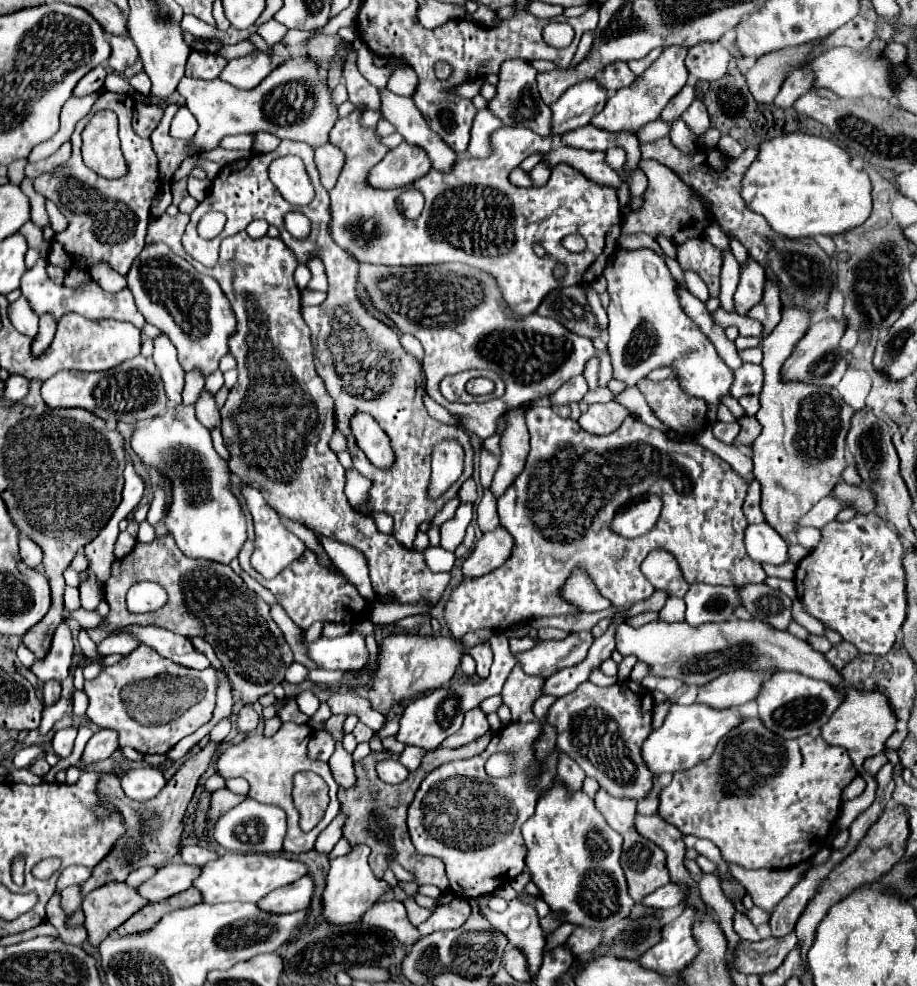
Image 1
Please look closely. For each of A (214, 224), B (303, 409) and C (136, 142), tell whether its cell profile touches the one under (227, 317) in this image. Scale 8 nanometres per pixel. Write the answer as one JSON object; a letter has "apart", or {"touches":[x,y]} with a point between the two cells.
{"A":"apart","B":{"touches":[206,275]},"C":{"touches":[133,260]}}

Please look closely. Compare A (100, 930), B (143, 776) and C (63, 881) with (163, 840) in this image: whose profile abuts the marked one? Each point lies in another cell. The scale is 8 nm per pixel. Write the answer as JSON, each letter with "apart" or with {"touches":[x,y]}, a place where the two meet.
{"A":{"touches":[104,884]},"B":{"touches":[138,800]},"C":{"touches":[87,877]}}

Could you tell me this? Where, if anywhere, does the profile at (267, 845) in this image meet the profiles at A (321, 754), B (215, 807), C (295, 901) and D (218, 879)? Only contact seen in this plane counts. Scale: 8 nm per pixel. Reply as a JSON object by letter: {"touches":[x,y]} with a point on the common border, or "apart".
{"A":"apart","B":{"touches":[228,809]},"C":"apart","D":{"touches":[252,852]}}

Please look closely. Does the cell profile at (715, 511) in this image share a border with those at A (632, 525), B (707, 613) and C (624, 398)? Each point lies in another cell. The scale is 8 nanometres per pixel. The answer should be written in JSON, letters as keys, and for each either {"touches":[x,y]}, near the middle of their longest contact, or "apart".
{"A":{"touches":[643,533]},"B":{"touches":[715,584]},"C":{"touches":[646,424]}}

